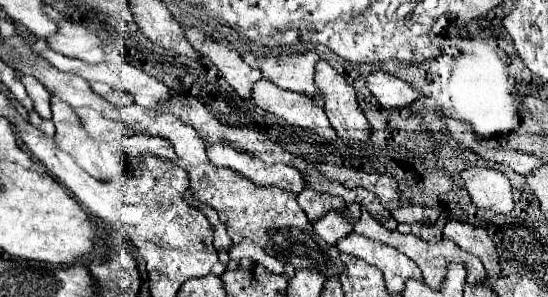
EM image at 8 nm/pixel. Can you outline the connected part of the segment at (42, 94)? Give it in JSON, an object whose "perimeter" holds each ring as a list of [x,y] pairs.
{"perimeter":[[[17,70],[17,74],[19,74],[19,80],[25,84],[25,88],[27,88],[27,94],[31,96],[31,100],[35,102],[35,112],[41,116],[41,118],[51,118],[51,108],[49,108],[49,92],[45,90],[45,86],[37,80],[37,78],[31,78],[31,76],[27,76],[27,74],[21,74],[19,70]]]}

